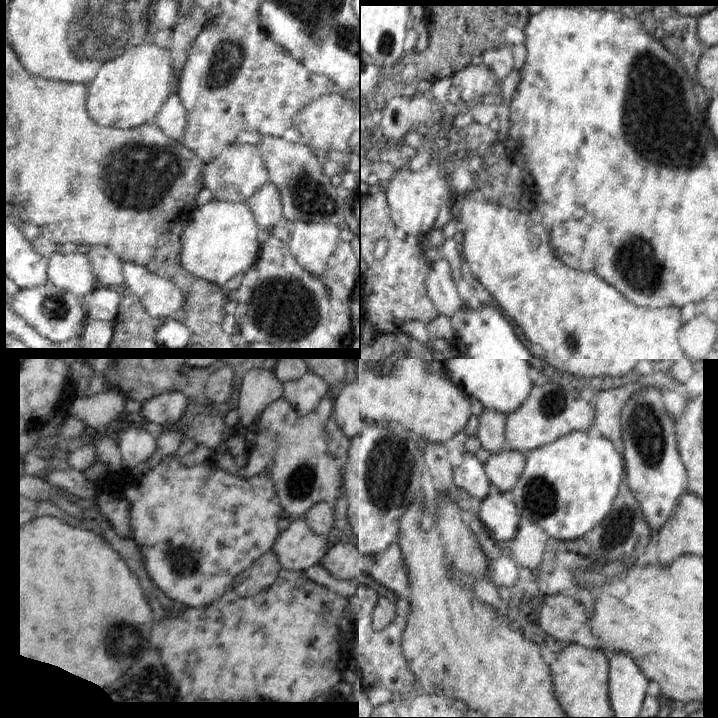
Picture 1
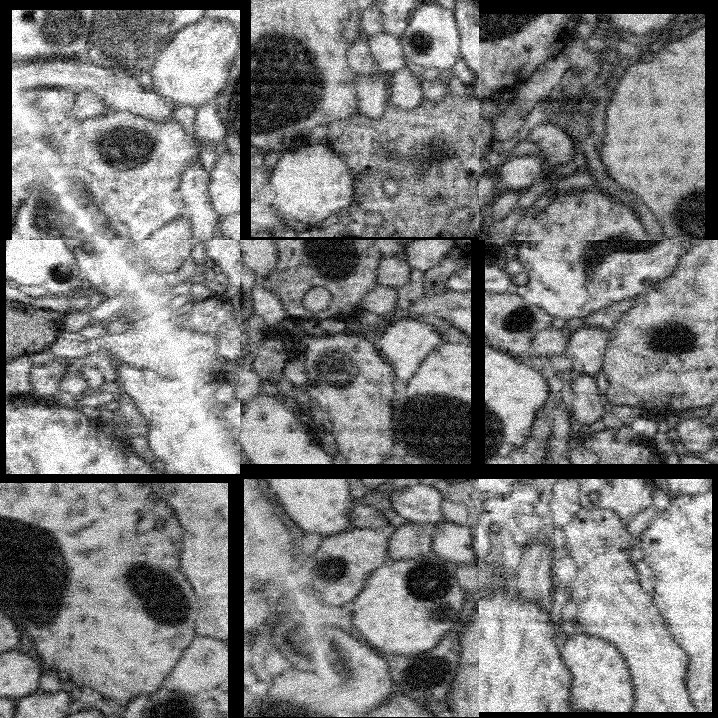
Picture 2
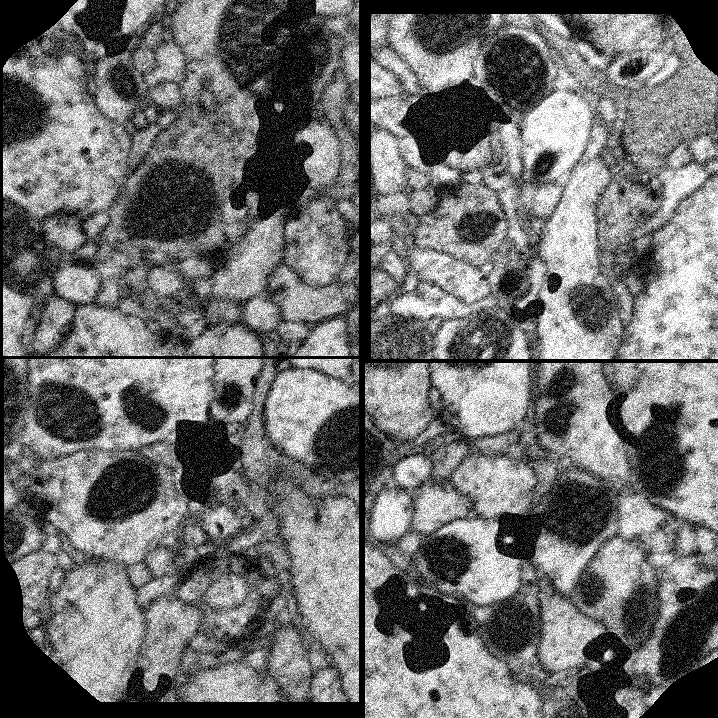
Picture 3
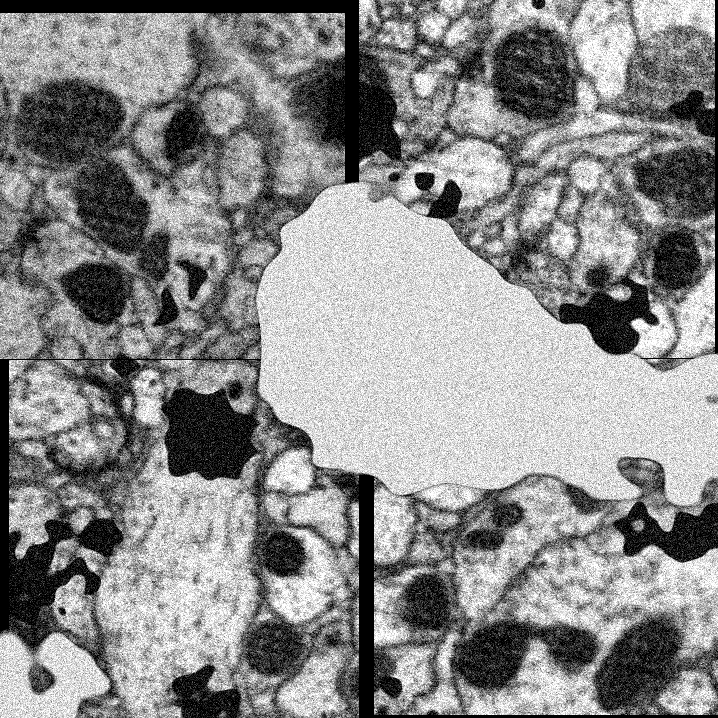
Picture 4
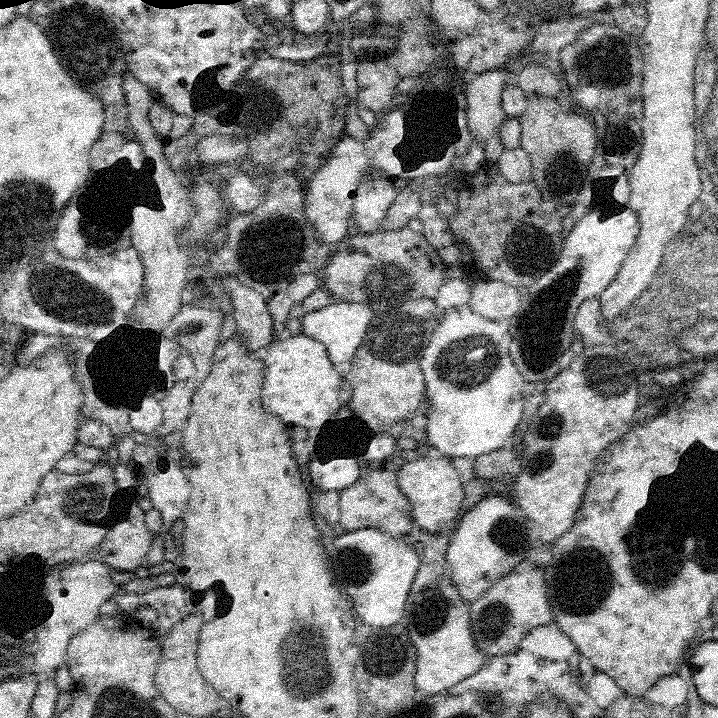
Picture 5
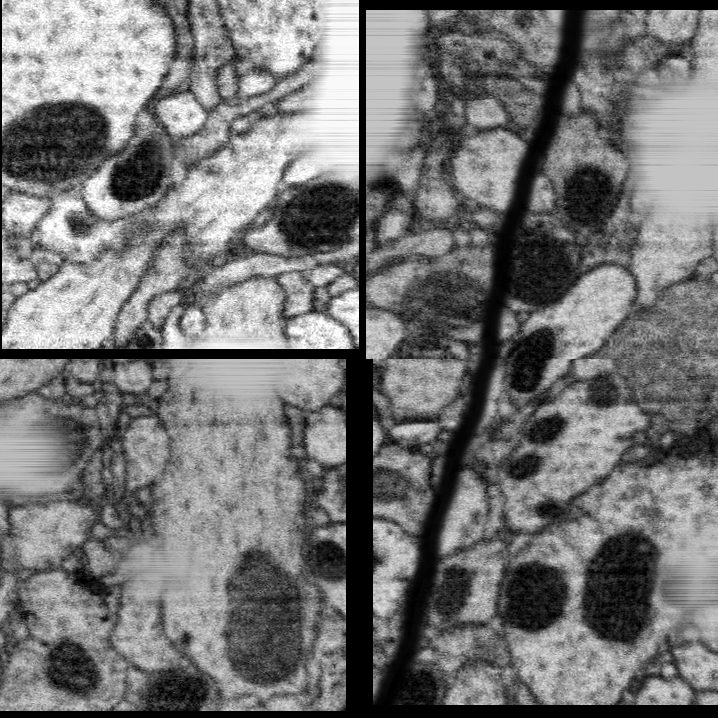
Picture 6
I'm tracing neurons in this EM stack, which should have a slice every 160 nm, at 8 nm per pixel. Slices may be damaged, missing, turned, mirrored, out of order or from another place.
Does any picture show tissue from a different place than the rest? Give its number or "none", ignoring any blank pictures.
none

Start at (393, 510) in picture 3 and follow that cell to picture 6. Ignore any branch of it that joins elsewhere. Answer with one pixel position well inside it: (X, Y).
(330, 440)

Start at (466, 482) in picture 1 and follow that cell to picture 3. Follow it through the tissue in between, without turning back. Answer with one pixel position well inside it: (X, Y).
(410, 472)

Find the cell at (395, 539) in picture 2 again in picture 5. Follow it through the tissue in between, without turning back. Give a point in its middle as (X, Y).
(377, 500)

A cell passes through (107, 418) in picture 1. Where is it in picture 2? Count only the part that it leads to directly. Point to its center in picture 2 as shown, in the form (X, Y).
(536, 90)

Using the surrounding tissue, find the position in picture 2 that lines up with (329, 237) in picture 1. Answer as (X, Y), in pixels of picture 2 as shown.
(259, 281)

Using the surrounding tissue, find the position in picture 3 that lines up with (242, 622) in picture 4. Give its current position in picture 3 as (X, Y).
(473, 627)

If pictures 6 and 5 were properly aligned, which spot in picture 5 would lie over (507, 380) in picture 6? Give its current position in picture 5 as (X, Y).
(523, 372)

